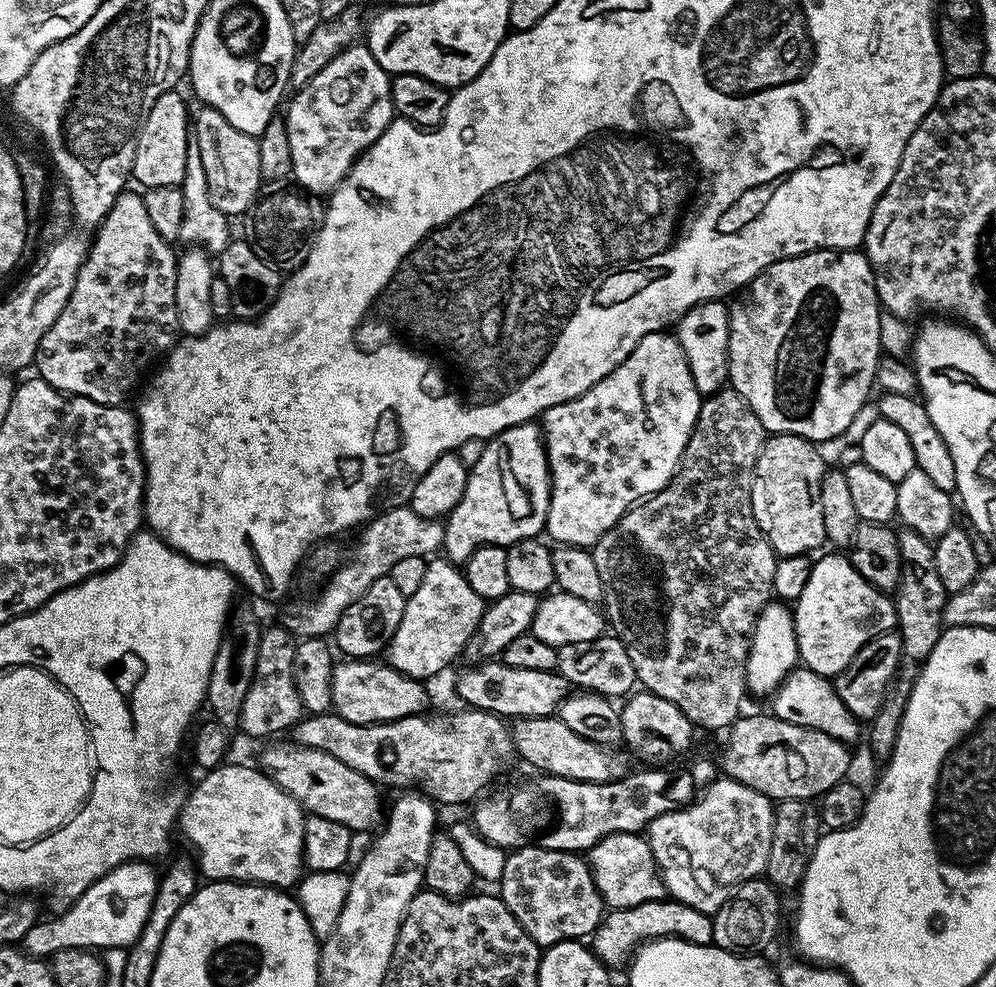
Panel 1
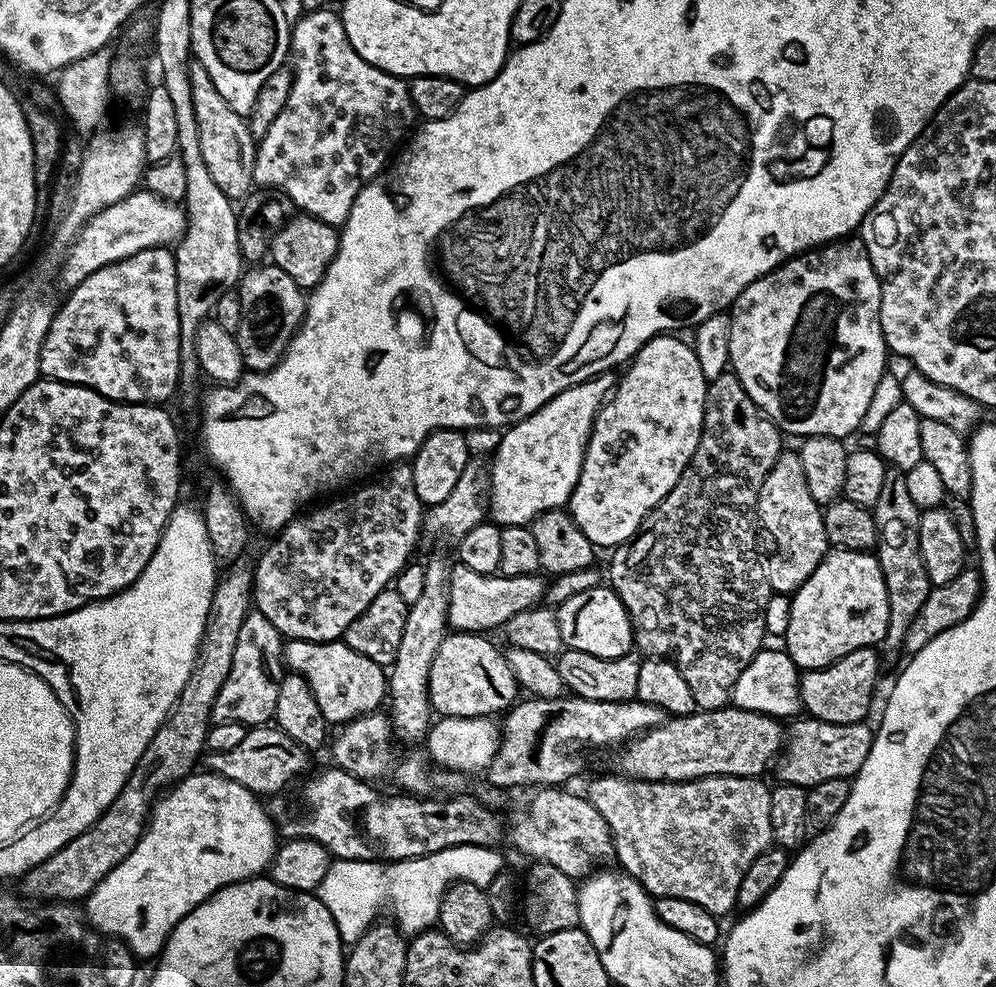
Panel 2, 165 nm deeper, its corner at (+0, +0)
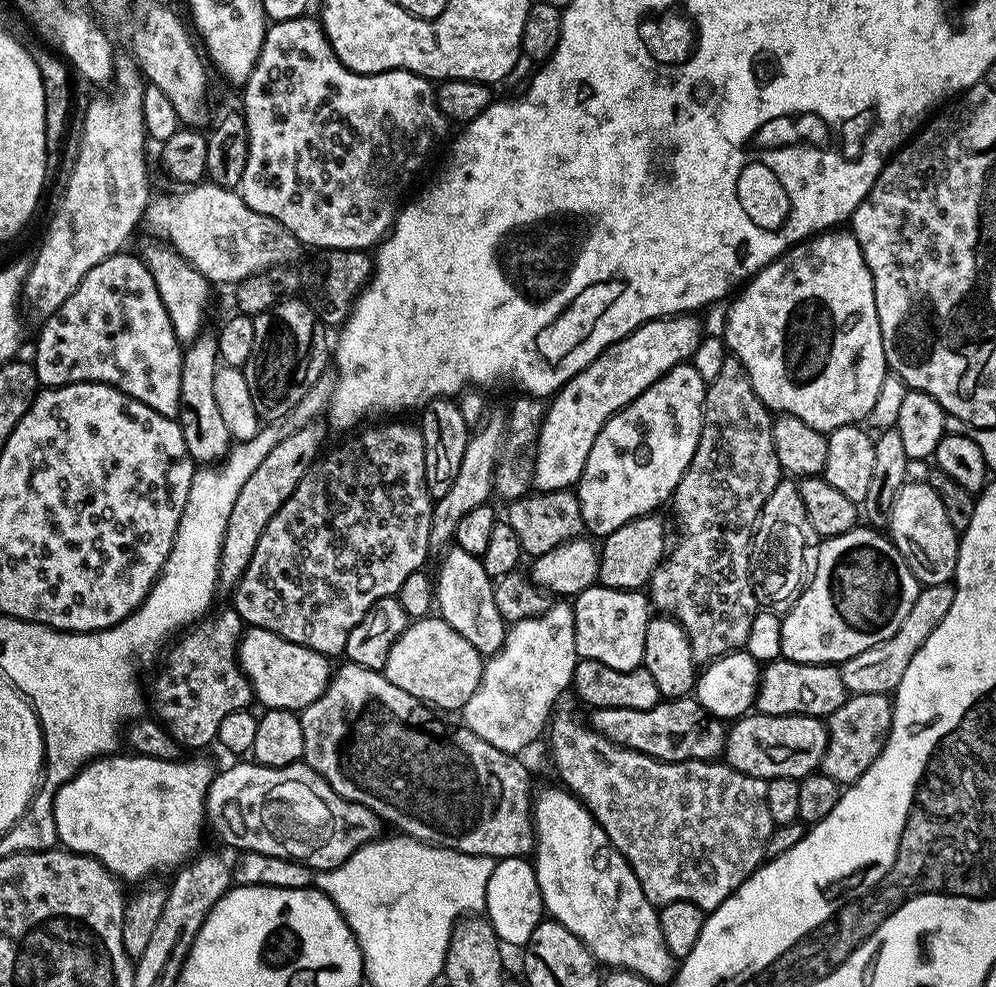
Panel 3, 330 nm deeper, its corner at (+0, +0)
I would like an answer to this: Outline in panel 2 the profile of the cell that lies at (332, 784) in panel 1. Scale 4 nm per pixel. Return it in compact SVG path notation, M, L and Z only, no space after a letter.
M252 726L248 728L246 738L242 738L240 745L221 752L208 752L206 768L216 776L230 778L230 782L238 782L238 786L246 786L246 790L261 798L271 798L307 773L304 771L308 768L308 756L309 749L298 746L298 742L294 742L279 728Z

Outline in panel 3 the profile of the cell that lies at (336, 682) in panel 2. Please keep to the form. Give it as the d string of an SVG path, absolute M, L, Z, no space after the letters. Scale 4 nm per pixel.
M249 627L240 638L238 649L240 669L252 687L255 703L265 709L277 708L287 712L299 713L308 708L310 702L322 698L326 686L332 680L334 664L331 659L318 650L298 646L270 630Z

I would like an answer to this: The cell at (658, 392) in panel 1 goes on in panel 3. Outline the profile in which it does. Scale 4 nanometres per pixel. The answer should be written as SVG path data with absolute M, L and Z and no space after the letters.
M691 362L678 363L669 372L659 376L641 396L634 398L634 402L627 404L620 412L615 412L604 423L598 438L594 438L594 446L590 446L590 458L586 458L578 485L584 526L589 533L593 532L593 537L606 537L618 530L618 526L639 516L655 513L659 504L667 505L671 501L698 446L704 425L705 387L706 381Z

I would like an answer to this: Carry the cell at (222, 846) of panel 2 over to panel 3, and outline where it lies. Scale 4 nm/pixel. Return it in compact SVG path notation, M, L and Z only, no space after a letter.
M135 754L120 755L91 760L57 787L52 803L57 841L67 851L95 856L113 876L124 882L144 880L167 868L179 869L201 851L200 839L204 836L204 828L206 832L210 771L200 760L159 760Z

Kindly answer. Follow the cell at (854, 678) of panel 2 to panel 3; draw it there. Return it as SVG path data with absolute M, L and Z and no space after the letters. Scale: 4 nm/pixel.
M783 658L774 660L763 665L760 674L760 688L756 692L756 712L764 712L767 716L789 716L798 714L799 716L818 716L826 718L838 706L842 706L848 700L850 693L844 676L840 673L839 667L831 664L799 664L793 660Z

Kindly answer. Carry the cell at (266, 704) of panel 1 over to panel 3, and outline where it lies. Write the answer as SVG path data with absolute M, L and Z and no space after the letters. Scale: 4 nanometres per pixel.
M232 606L215 612L189 627L179 637L181 640L163 653L164 665L156 672L152 696L150 692L151 707L156 707L155 719L184 750L215 745L222 718L245 711L254 700L238 659L240 638L246 631L244 620Z

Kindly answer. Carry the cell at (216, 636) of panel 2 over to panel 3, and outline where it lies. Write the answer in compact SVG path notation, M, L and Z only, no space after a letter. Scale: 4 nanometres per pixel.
M323 423L308 424L305 428L289 431L288 435L262 458L258 470L246 478L246 486L238 490L238 498L234 498L234 510L230 510L230 522L226 522L226 530L222 538L222 550L218 562L218 578L216 579L221 593L231 593L236 583L246 572L250 558L254 558L254 546L258 546L258 538L262 538L262 530L270 526L270 518L278 514L278 510L294 494L298 482L308 473L321 455L320 443L324 440Z

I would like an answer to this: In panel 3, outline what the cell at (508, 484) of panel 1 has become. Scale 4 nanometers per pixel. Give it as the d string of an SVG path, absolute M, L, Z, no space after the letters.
M681 314L647 320L626 338L611 344L594 362L590 362L577 376L570 378L561 386L560 391L551 397L544 420L540 424L540 438L536 441L535 450L536 463L532 465L534 470L532 483L535 491L553 492L579 485L580 475L586 466L586 458L590 458L590 446L594 446L594 438L598 438L604 423L615 412L620 412L627 404L634 402L634 398L641 396L659 376L669 372L674 365L687 361L696 351L696 345L702 339L700 324L696 318L692 314Z

